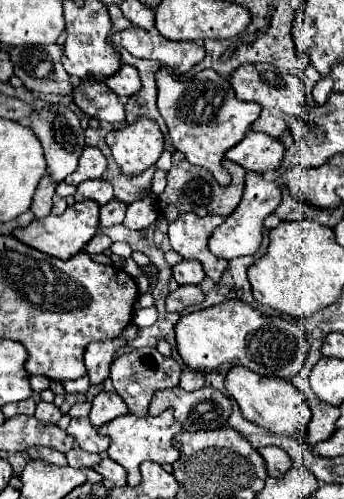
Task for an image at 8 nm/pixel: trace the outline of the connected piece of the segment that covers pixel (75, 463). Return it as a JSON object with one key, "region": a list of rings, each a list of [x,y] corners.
{"region":[[[74,447],[72,451],[68,451],[66,459],[68,459],[68,465],[70,465],[70,467],[76,467],[76,469],[80,469],[80,467],[96,467],[96,465],[102,461],[100,455],[80,451],[78,447]]]}

